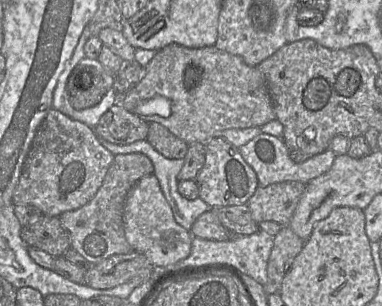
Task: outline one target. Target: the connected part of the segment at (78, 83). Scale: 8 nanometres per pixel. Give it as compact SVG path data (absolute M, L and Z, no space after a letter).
M80 63L68 77L65 90L75 110L97 105L107 92L103 79L95 68L80 66Z

